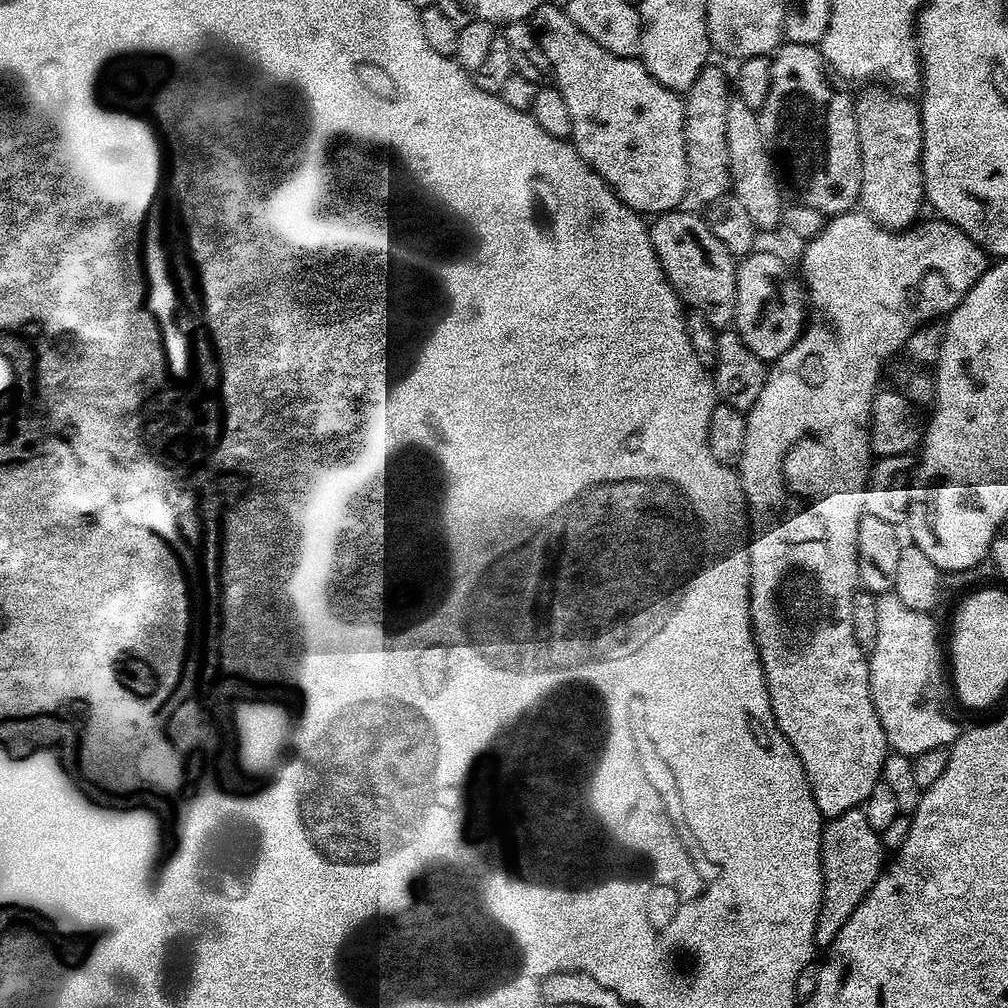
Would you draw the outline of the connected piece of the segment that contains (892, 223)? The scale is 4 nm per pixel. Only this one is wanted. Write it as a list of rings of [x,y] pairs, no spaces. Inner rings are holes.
[[[868,86],[861,96],[855,97],[854,103],[856,106],[856,125],[858,126],[858,150],[862,158],[862,186],[860,187],[859,203],[862,205],[863,211],[869,216],[873,216],[883,228],[891,228],[893,230],[903,230],[911,228],[913,224],[921,219],[920,211],[926,208],[924,199],[924,171],[920,165],[922,158],[922,122],[920,121],[920,110],[915,103],[912,104],[907,95],[901,94],[899,91],[893,90],[888,86]]]

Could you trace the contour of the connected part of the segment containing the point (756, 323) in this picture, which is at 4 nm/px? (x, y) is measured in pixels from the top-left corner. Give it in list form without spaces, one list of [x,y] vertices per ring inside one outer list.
[[[753,250],[743,257],[736,266],[736,318],[734,321],[735,331],[739,332],[742,342],[758,354],[758,358],[765,362],[777,360],[798,338],[804,333],[806,327],[806,296],[802,291],[802,284],[799,279],[792,277],[790,269],[784,265],[780,256],[772,252],[760,252]]]

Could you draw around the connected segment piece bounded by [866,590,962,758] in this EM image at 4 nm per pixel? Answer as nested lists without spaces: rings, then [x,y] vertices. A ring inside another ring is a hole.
[[[895,590],[882,592],[876,596],[878,606],[878,632],[876,641],[870,645],[872,657],[866,660],[868,665],[868,694],[870,702],[876,707],[876,719],[882,722],[882,730],[888,739],[888,747],[893,752],[915,758],[918,754],[926,754],[926,750],[934,750],[956,743],[962,728],[948,716],[943,716],[934,705],[928,704],[924,697],[924,679],[928,676],[928,667],[932,664],[932,655],[936,652],[936,624],[927,612],[910,610],[902,598],[898,598]]]

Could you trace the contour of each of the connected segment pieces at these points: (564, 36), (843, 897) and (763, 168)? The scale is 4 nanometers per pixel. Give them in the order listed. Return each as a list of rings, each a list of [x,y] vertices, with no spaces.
[[[541,3],[534,13],[535,31],[540,49],[552,67],[551,79],[566,102],[572,123],[571,143],[584,161],[614,189],[626,206],[641,214],[659,214],[681,207],[684,195],[689,195],[684,137],[684,100],[681,93],[671,92],[648,73],[648,67],[631,56],[610,54],[598,42],[591,40],[568,16],[563,7]]]
[[[851,808],[831,817],[820,834],[820,865],[824,875],[824,893],[820,899],[818,918],[814,926],[816,948],[826,950],[836,943],[838,930],[846,926],[850,914],[866,898],[868,891],[885,867],[886,849],[881,833],[875,832],[866,822],[866,814],[860,808]]]
[[[739,98],[729,99],[726,110],[726,150],[730,154],[728,169],[732,172],[731,195],[738,198],[750,213],[750,222],[754,222],[757,230],[764,228],[780,228],[784,219],[786,200],[780,197],[782,184],[772,163],[772,156],[764,141],[760,129],[758,112],[746,106]]]

